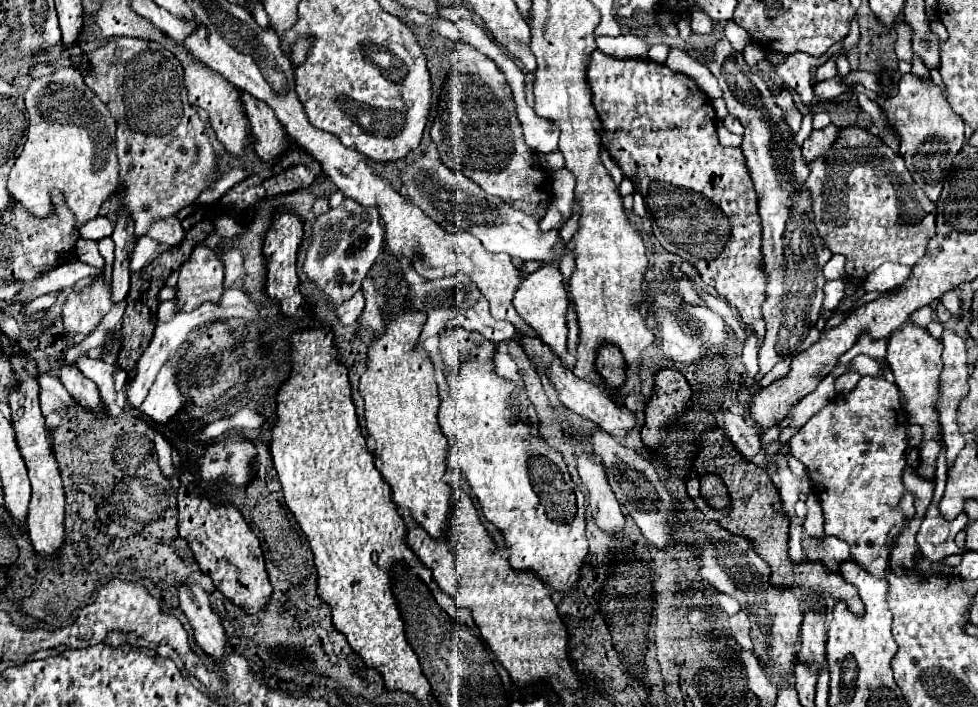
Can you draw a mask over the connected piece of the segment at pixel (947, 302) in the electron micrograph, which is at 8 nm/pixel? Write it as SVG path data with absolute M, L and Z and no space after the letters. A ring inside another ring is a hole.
M950 291L950 293L944 293L940 297L940 301L944 303L944 307L952 313L952 315L960 315L960 299L956 295L956 291Z

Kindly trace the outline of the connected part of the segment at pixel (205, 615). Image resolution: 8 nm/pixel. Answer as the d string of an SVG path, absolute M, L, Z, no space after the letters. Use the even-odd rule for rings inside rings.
M180 585L178 599L182 613L190 619L198 647L204 653L208 653L216 663L220 663L228 639L220 623L220 617L210 609L210 603L206 601L206 593L202 593L198 585Z

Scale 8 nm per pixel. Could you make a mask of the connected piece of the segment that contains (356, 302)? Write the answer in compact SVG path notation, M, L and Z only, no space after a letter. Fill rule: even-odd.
M358 291L350 301L344 301L344 303L336 309L336 317L338 317L338 321L340 321L342 325L354 325L356 319L360 317L362 309L364 309L364 297L362 297L362 293Z

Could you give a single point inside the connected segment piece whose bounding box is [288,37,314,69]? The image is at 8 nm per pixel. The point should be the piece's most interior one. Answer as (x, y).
(298, 51)

